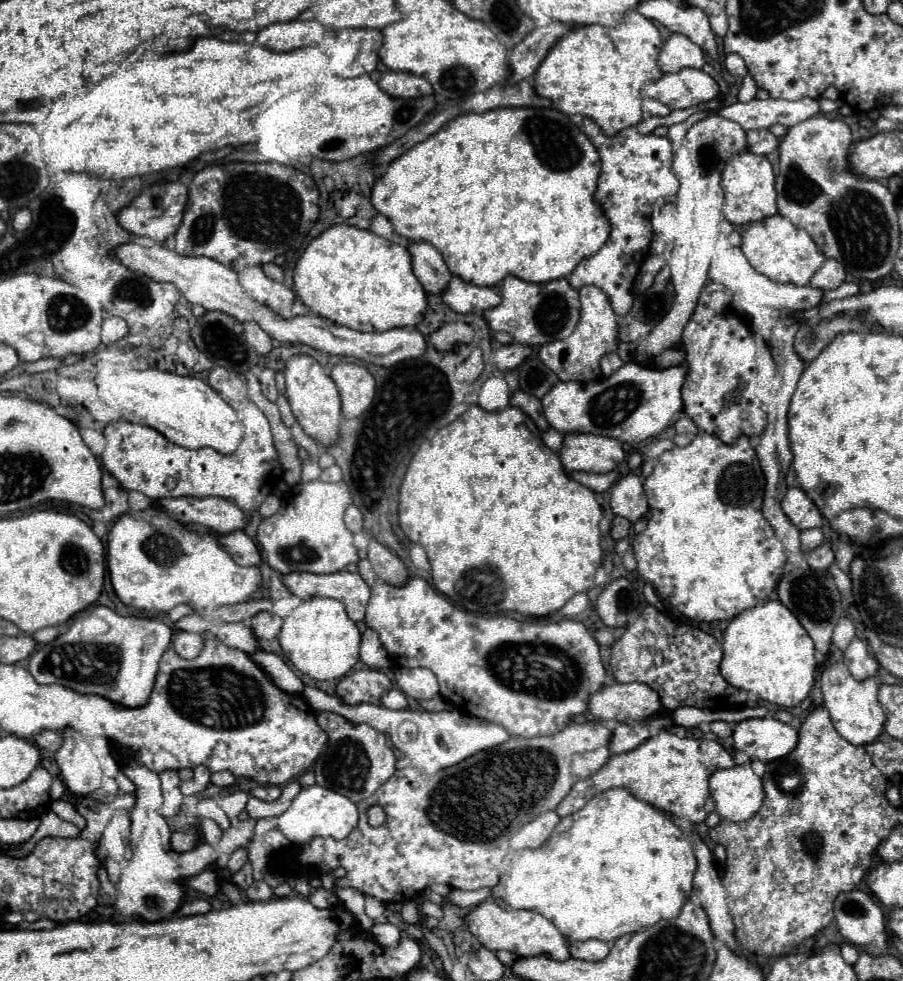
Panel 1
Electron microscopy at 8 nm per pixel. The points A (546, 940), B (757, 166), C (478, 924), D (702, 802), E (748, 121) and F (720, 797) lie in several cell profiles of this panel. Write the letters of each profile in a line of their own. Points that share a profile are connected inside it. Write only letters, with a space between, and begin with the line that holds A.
A C
B
D
E
F

